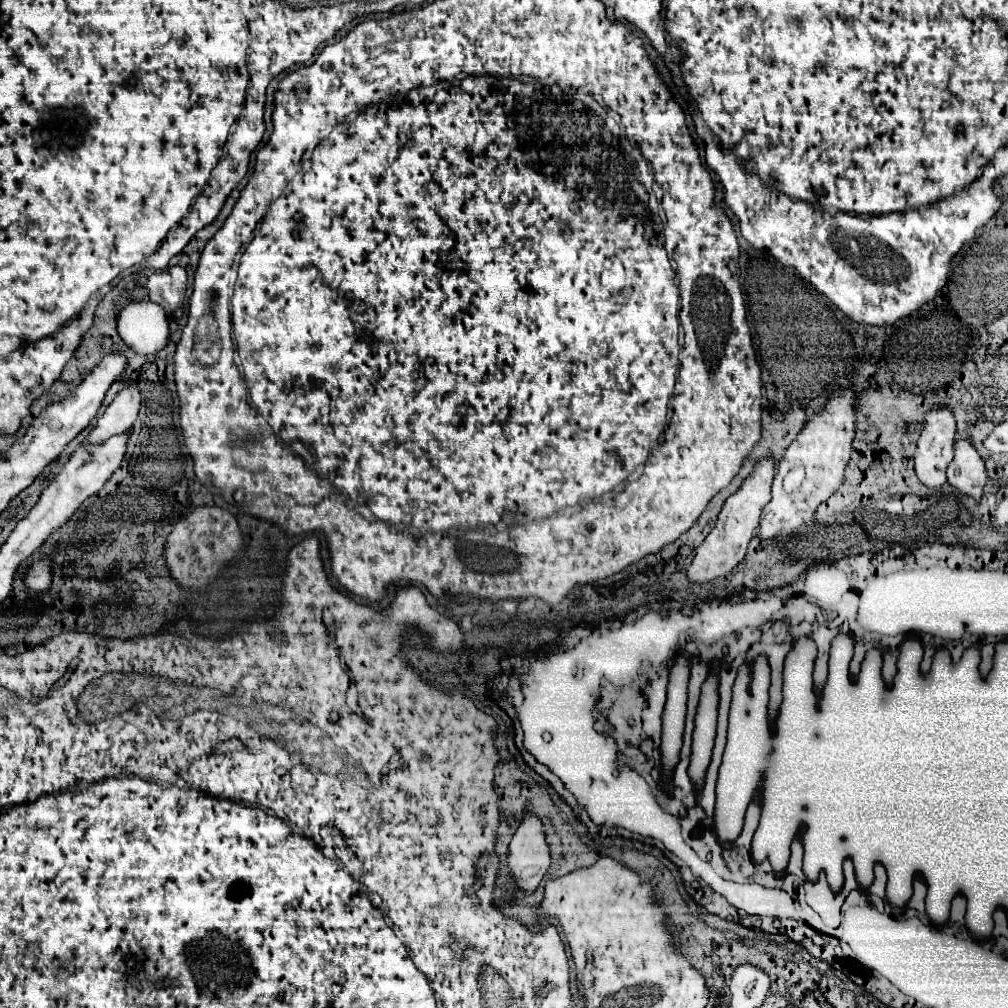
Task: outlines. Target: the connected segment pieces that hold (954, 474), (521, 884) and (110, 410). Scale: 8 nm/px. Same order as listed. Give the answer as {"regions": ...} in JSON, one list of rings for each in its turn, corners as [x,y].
{"regions":[[[[966,436],[958,438],[954,444],[954,460],[948,464],[948,482],[976,500],[984,494],[988,482],[984,460]]],[[[530,812],[516,830],[508,850],[510,876],[516,890],[532,894],[550,868],[550,852],[542,832],[542,822]]],[[[136,384],[122,388],[118,392],[118,396],[112,400],[112,404],[106,408],[104,416],[98,418],[98,424],[90,432],[88,440],[94,444],[100,444],[100,442],[108,440],[110,436],[130,430],[134,420],[138,418],[140,406],[142,406],[140,388]]]]}

